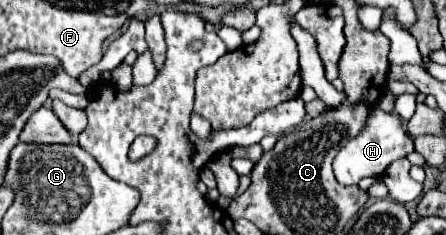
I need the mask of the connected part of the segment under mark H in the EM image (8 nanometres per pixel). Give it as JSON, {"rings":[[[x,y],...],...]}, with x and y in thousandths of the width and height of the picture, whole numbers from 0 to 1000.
{"rings":[[[854,464],[827,472],[827,498],[805,557],[751,668],[747,728],[765,787],[800,787],[814,753],[854,753],[863,719],[886,685],[913,668],[930,634],[926,583],[904,549],[899,506],[886,481],[863,481]]]}

